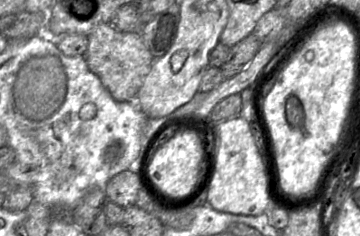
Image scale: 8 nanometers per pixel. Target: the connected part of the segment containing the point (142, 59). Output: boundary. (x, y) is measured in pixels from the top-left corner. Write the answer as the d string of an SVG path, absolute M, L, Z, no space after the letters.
M101 23L88 34L85 59L90 71L99 77L115 100L136 102L139 89L156 58L144 43L140 31L124 32L111 23Z

